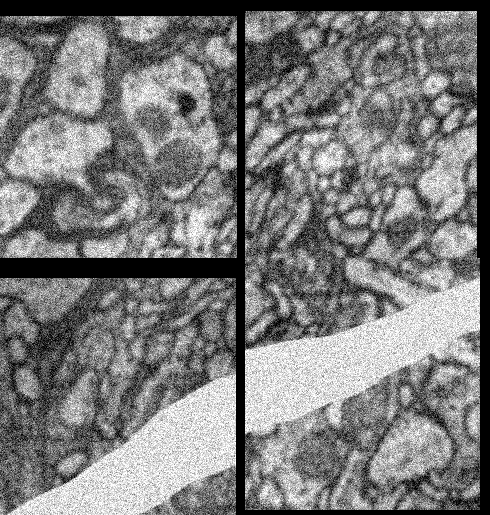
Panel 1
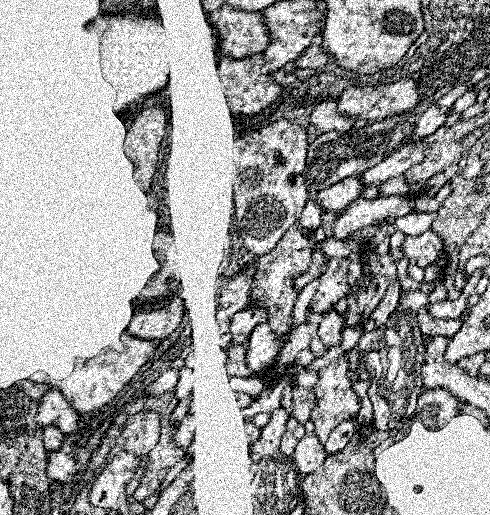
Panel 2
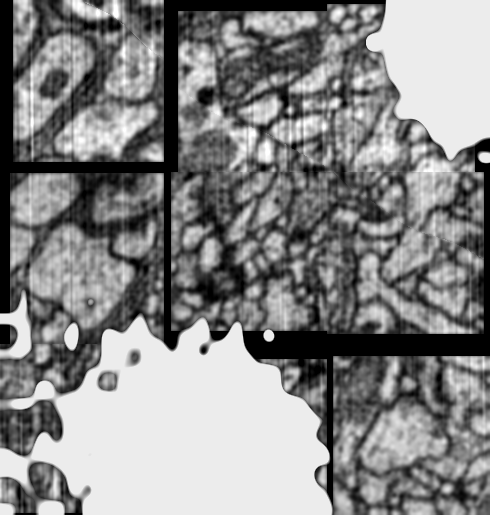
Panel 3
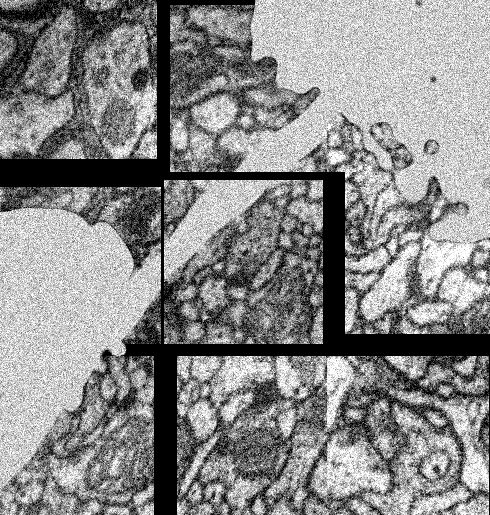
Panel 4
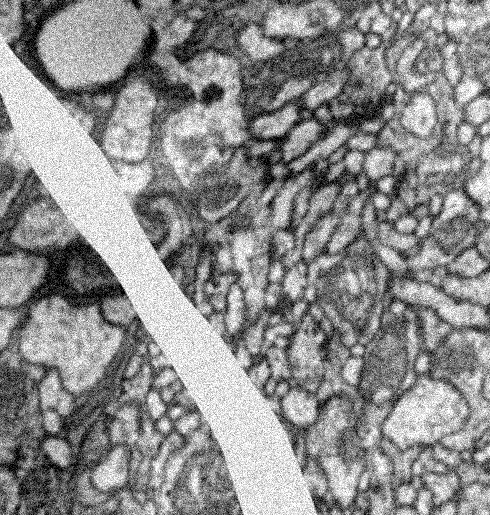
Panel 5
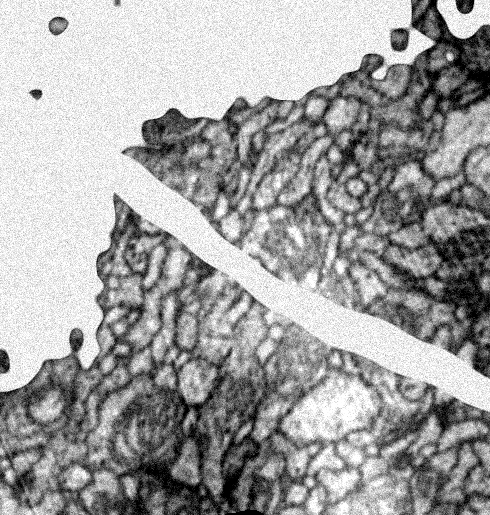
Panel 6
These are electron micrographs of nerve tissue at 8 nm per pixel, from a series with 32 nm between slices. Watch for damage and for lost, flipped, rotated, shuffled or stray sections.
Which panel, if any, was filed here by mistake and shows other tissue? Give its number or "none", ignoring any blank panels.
none

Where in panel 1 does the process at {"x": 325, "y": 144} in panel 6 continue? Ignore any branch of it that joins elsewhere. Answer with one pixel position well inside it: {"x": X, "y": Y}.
{"x": 301, "y": 221}

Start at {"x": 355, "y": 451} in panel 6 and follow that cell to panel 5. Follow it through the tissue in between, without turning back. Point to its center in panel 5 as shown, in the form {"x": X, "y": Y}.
{"x": 453, "y": 459}

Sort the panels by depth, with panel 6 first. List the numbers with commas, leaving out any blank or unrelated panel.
6, 5, 1, 2, 3, 4

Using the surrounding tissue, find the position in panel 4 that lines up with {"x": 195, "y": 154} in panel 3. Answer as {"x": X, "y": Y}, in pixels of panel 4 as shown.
{"x": 103, "y": 124}

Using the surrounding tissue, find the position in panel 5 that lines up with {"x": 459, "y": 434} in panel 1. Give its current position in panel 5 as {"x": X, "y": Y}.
{"x": 476, "y": 398}

